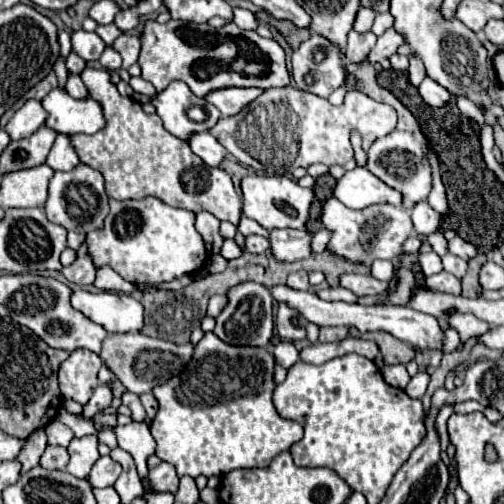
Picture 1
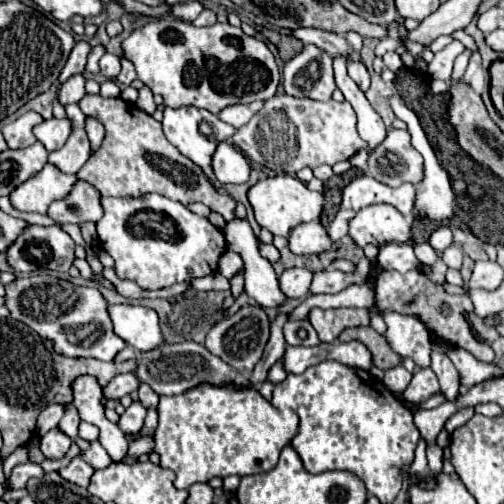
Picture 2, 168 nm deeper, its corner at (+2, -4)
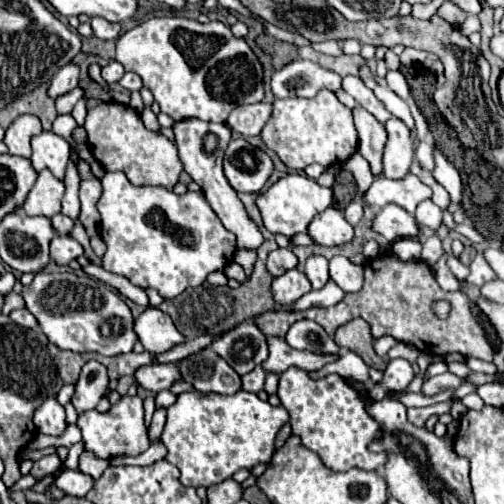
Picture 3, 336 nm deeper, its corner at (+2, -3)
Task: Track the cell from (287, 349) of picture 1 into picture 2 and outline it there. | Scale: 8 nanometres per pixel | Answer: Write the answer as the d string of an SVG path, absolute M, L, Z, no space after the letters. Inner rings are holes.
M278 360L278 362L270 368L270 372L268 372L268 380L270 380L272 384L280 384L286 376L288 376L288 374L286 374L286 370L284 370L284 366L282 366L282 360Z

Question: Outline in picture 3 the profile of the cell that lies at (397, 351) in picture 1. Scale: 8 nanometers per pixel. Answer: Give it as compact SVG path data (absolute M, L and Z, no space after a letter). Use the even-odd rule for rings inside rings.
M352 319L350 323L342 325L336 331L334 341L338 343L338 347L358 353L368 367L384 371L388 365L388 361L374 351L374 337L370 333L370 325L364 319Z

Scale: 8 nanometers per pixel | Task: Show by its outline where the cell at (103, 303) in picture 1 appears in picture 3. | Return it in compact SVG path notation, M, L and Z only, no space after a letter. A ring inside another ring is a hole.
M148 307L134 319L134 333L150 353L164 353L184 341L172 319L156 307Z

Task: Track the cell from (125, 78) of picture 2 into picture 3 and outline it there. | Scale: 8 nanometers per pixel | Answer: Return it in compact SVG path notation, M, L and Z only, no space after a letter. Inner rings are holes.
M128 71L128 73L124 73L124 77L120 79L120 85L122 85L124 89L128 89L128 91L138 91L138 89L142 87L142 79L140 79L136 73Z

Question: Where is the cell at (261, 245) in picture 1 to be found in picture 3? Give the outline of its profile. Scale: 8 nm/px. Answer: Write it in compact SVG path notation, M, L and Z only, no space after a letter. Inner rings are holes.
M274 249L274 251L268 253L266 267L268 267L272 277L282 275L282 273L286 273L288 269L292 269L296 265L298 265L298 259L296 259L296 255L290 249Z

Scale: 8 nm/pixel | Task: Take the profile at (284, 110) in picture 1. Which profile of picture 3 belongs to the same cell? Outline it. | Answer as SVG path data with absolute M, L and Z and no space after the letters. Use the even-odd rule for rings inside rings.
M320 91L314 99L276 99L274 111L264 125L260 139L288 169L296 171L308 167L310 163L320 163L324 167L340 165L356 153L358 145L352 113L332 91Z

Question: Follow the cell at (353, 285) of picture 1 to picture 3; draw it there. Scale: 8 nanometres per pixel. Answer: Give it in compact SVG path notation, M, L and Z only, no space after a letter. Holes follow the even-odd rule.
M308 257L304 263L304 273L312 283L312 289L322 289L328 283L328 259L324 257Z

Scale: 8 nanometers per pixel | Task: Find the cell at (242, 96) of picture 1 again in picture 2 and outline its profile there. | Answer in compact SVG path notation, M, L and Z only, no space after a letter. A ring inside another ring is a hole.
M262 102L236 104L236 106L228 106L228 108L224 108L218 116L220 116L220 120L232 124L234 128L242 128L244 124L250 122L250 118L252 118L256 112L260 112L260 108L262 108Z

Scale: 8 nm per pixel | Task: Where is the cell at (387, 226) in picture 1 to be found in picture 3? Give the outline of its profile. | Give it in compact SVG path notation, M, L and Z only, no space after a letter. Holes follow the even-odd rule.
M384 205L376 211L372 219L372 231L382 235L386 241L396 241L404 237L416 237L418 227L414 215L398 205Z

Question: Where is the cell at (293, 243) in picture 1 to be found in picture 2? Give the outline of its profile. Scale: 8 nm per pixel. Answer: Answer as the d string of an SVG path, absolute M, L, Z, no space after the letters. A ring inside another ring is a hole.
M312 220L310 224L296 226L290 236L288 248L294 254L320 254L332 248L332 238L328 236L326 226L320 220Z

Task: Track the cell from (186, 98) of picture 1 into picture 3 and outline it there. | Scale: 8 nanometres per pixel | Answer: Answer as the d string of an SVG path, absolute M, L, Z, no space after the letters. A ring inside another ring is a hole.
M182 119L182 121L174 121L172 125L172 131L174 131L174 139L176 139L176 147L178 147L178 155L180 155L180 161L184 163L188 175L192 177L192 181L196 181L210 207L214 209L214 213L220 217L222 225L234 233L236 237L236 249L250 249L250 251L256 251L260 245L262 245L262 233L258 229L258 225L250 219L244 203L238 199L236 191L230 187L230 183L226 183L226 177L222 173L222 157L224 157L224 151L232 139L232 131L224 125L224 123L206 123L206 121L200 121L200 119ZM206 133L214 133L218 135L218 145L214 151L206 151L204 147L204 135Z

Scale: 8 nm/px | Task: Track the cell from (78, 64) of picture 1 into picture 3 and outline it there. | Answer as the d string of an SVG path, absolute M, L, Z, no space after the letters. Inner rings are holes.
M76 87L76 89L60 95L60 97L56 99L56 109L58 109L58 113L70 113L72 107L74 107L82 97L84 97L84 89L82 89L82 87Z

